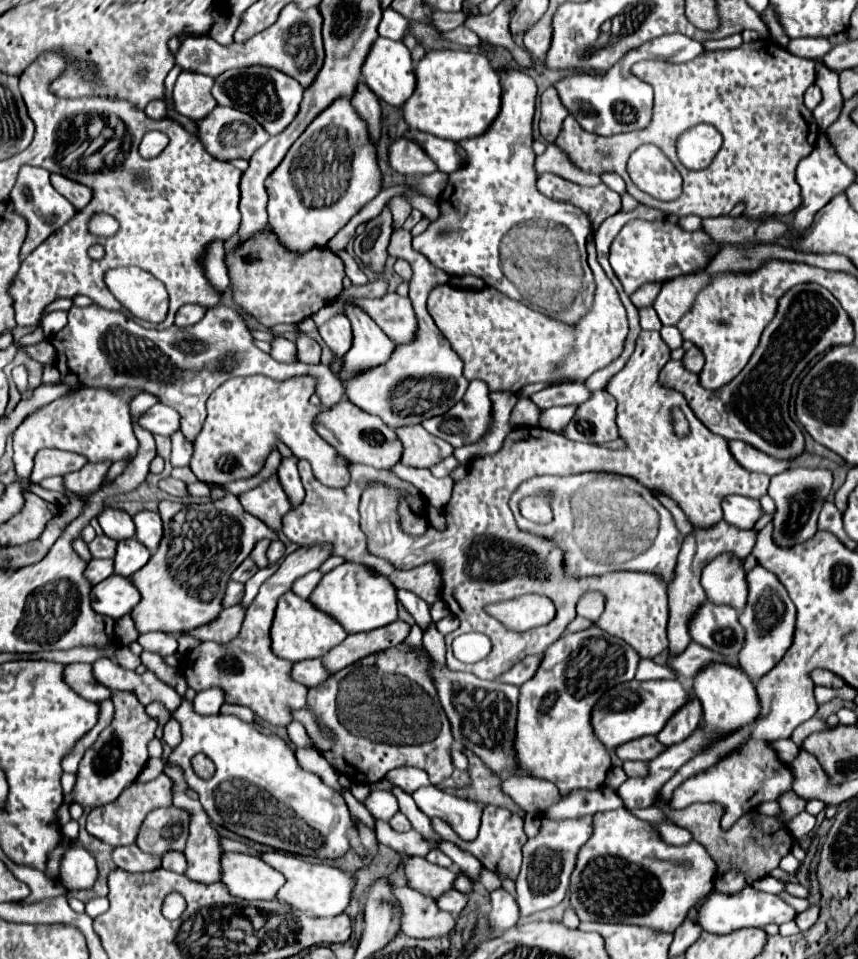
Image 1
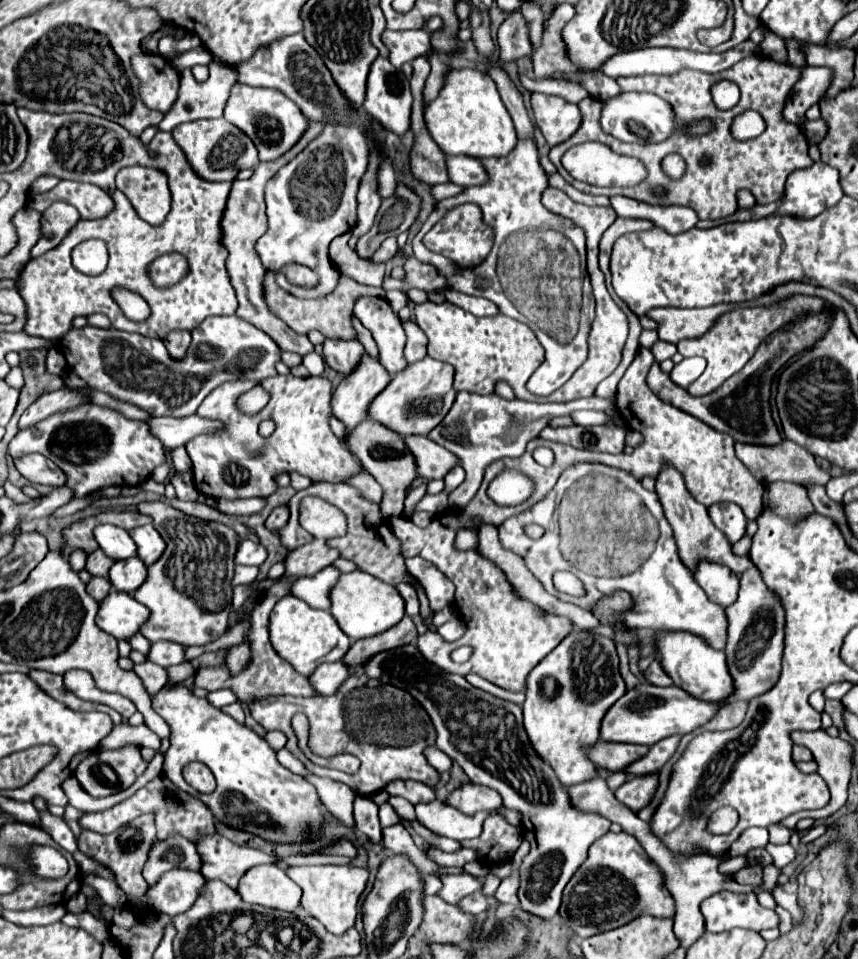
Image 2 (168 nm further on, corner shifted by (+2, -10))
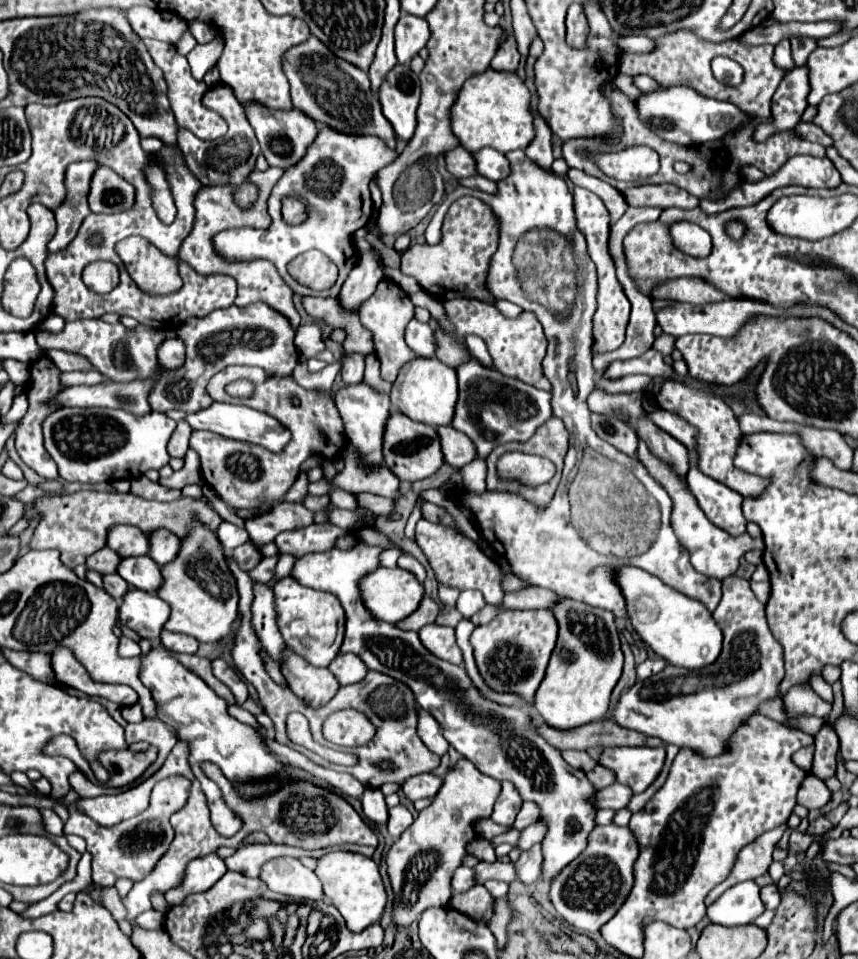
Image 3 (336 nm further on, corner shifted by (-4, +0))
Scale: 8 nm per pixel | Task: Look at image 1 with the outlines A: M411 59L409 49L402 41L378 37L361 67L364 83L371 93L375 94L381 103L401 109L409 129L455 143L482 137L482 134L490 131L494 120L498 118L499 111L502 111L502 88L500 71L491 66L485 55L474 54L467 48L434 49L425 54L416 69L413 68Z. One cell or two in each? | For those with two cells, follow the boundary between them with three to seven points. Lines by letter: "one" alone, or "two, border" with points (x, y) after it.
A: two, border (414, 69), (415, 87), (413, 93), (401, 108)

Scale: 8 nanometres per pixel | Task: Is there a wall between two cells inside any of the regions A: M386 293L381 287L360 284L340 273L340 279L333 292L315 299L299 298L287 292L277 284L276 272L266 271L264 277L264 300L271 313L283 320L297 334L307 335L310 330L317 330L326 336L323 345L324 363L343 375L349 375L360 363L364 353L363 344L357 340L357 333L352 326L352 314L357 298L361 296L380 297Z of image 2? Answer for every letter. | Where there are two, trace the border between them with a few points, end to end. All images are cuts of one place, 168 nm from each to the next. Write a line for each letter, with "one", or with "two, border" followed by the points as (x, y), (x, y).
A: two, border (327, 339), (342, 338), (356, 339)

